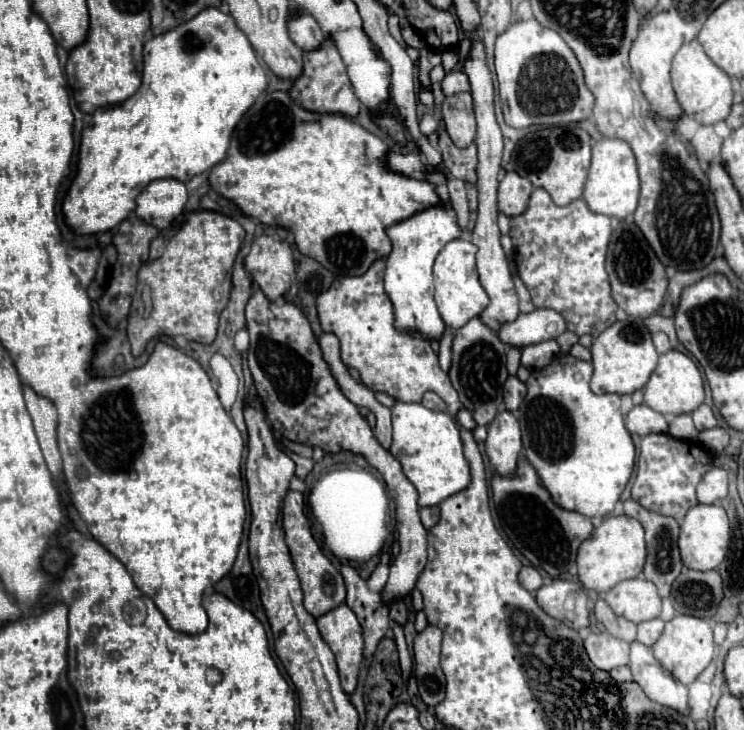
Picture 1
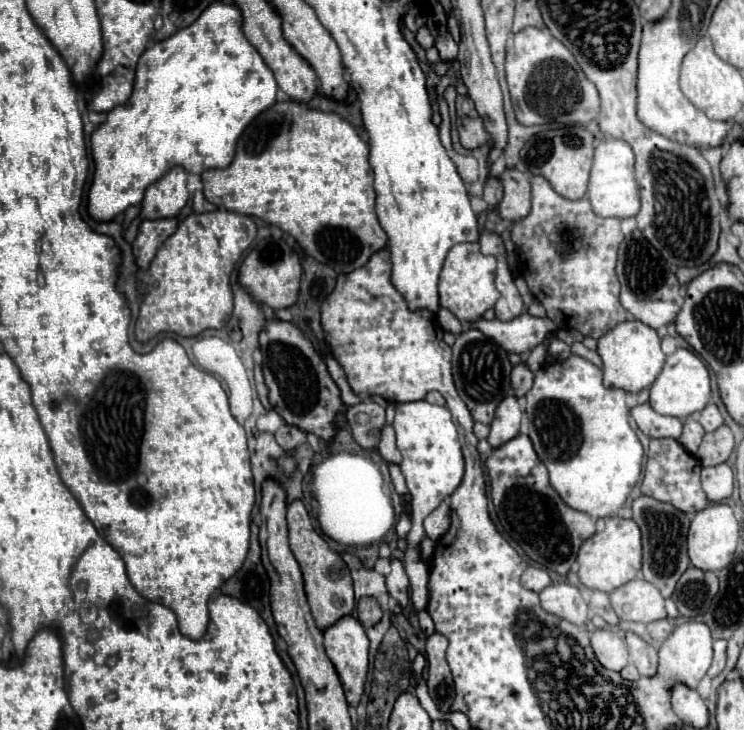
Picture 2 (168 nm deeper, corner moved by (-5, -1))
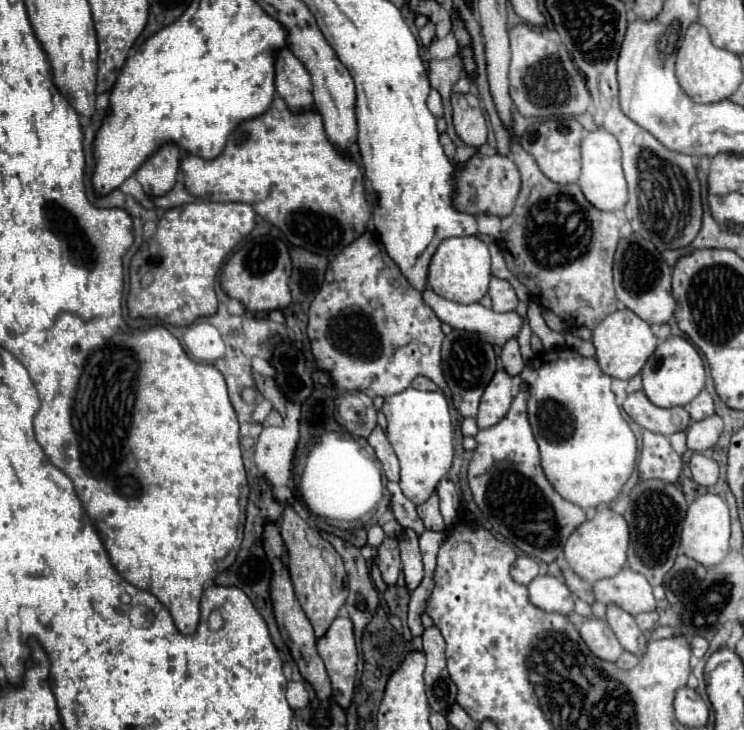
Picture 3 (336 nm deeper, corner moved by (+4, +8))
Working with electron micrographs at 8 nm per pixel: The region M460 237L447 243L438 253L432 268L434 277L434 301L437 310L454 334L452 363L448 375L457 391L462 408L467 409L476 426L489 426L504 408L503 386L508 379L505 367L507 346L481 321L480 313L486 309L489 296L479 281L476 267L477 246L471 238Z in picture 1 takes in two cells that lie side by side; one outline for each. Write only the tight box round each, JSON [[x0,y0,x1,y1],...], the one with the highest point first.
[[432,237,489,331],[448,316,508,426]]

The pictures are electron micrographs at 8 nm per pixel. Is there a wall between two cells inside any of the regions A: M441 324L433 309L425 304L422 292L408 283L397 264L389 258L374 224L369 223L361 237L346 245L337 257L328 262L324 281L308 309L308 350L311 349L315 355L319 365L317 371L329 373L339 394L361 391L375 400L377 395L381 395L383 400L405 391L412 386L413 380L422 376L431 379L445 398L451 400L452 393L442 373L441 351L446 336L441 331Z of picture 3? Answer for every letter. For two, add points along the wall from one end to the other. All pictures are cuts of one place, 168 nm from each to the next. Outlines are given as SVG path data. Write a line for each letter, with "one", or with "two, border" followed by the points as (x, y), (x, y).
A: one

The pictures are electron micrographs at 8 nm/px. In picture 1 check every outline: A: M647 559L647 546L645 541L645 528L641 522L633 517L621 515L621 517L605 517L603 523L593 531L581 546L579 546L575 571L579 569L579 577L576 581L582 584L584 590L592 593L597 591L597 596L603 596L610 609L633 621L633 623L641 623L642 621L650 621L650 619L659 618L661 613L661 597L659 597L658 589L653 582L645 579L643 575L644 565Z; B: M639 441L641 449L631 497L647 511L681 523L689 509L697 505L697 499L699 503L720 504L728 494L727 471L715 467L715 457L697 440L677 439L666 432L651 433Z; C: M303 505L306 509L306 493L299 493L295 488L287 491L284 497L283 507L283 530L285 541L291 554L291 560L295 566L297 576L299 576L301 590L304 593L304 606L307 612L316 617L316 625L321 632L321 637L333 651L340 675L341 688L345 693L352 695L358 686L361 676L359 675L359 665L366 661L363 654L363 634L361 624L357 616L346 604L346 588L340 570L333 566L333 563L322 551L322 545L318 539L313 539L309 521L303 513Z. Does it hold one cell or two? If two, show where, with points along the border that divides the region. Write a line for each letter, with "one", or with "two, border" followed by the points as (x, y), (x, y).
A: two, border (641, 570), (632, 578), (620, 580), (603, 595)
B: two, border (714, 467), (696, 484), (695, 496), (697, 498)
C: two, border (345, 603), (337, 604), (316, 617)

